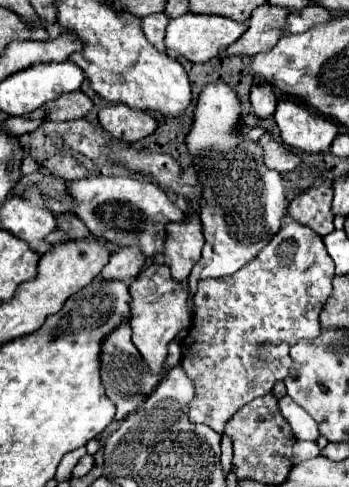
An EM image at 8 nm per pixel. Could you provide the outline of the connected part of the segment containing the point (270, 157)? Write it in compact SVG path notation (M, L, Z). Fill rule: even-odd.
M264 134L258 140L258 144L264 150L262 160L264 160L266 168L272 168L272 170L276 170L280 174L286 174L286 172L294 170L300 164L300 156L294 154L294 152L290 152L290 150L286 150L282 144L274 142L270 134Z

